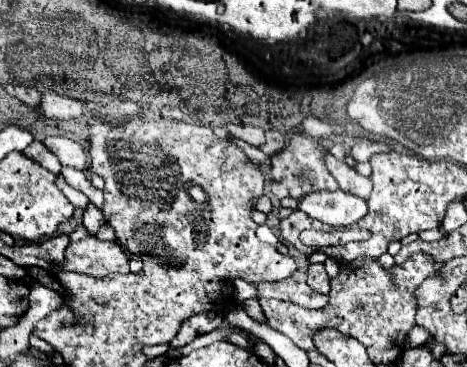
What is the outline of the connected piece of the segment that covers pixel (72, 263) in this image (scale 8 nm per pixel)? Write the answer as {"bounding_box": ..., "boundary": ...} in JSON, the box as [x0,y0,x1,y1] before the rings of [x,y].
{"bounding_box":[54,236,128,278],"boundary":[[[88,236],[78,242],[70,242],[64,250],[64,262],[54,264],[54,272],[78,272],[94,278],[110,274],[128,274],[128,254],[118,242],[102,242],[96,236]]]}

